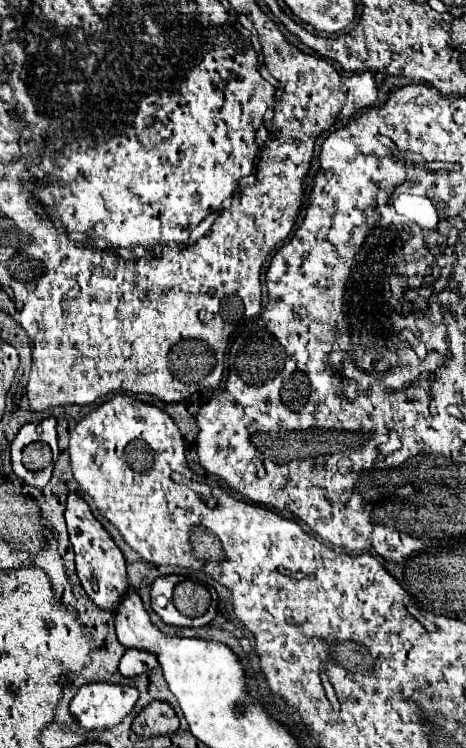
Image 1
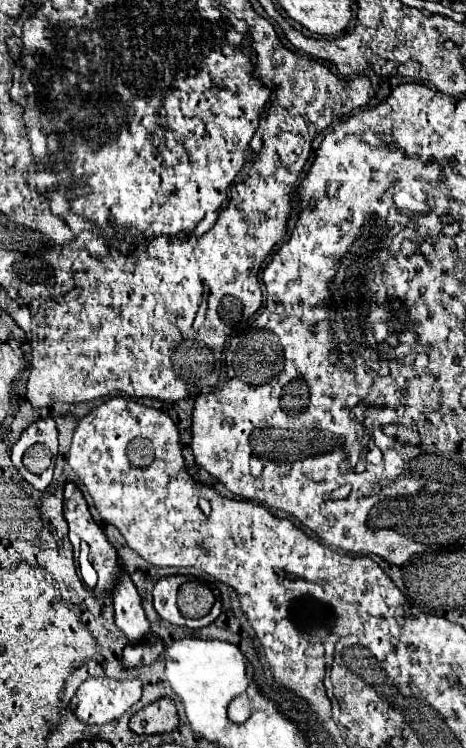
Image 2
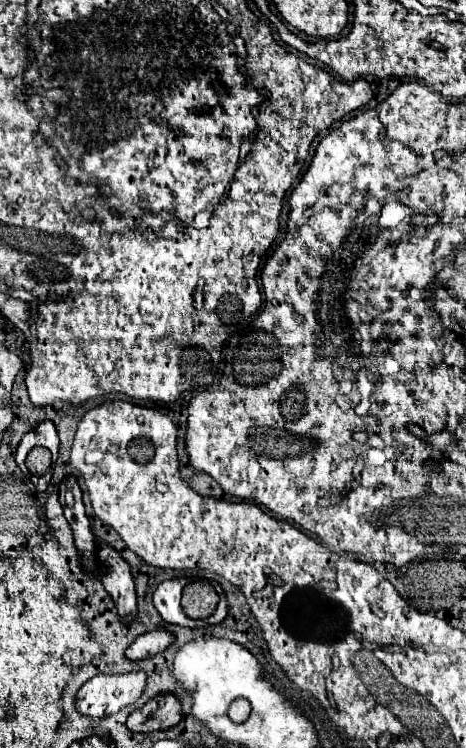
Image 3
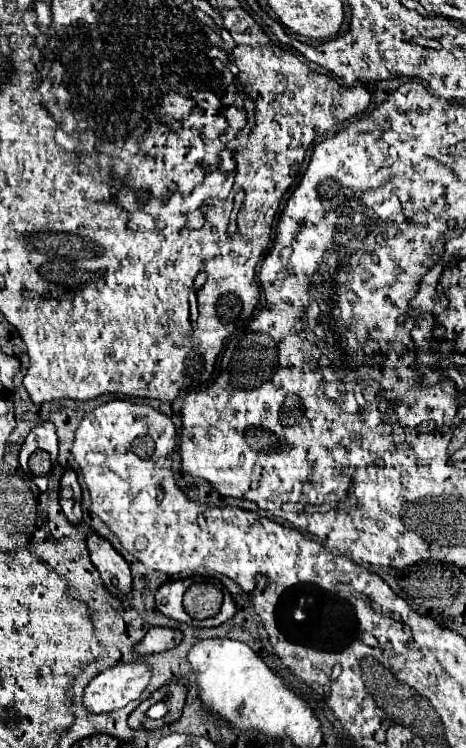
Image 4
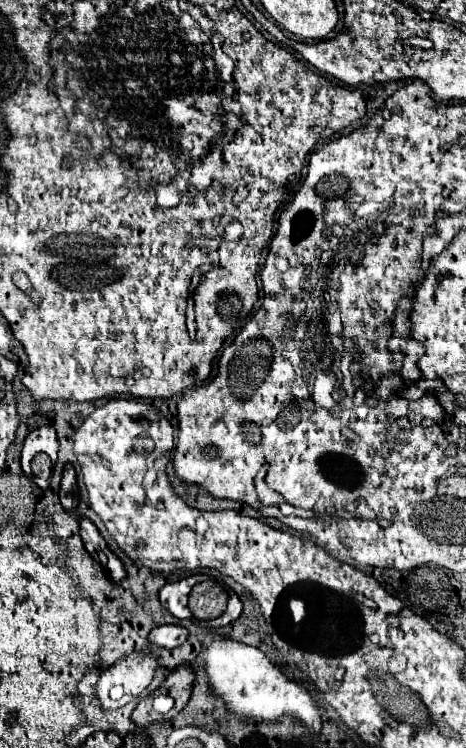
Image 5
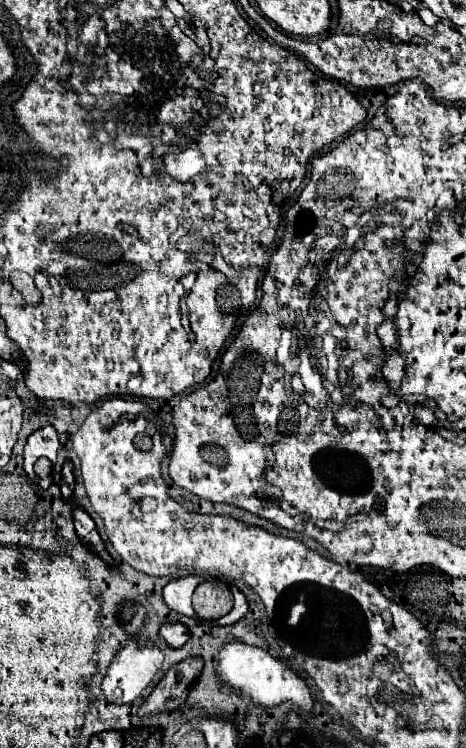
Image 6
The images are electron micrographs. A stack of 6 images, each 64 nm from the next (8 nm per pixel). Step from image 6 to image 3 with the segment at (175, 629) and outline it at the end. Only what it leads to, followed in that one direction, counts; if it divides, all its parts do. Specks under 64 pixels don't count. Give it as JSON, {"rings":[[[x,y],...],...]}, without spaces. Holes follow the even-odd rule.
{"rings":[[[158,628],[158,630],[152,630],[152,632],[146,632],[142,636],[136,638],[136,642],[126,650],[126,658],[130,660],[144,660],[144,658],[152,658],[160,652],[164,652],[170,642],[174,642],[174,634],[170,634],[168,630],[164,628]]]}

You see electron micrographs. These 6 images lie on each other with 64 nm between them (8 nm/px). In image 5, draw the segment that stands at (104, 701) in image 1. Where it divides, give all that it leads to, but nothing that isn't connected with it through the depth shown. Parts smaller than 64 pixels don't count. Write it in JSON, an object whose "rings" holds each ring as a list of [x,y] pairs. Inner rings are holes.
{"rings":[[[130,654],[102,672],[96,694],[104,708],[120,708],[136,700],[142,690],[152,682],[158,660],[148,654]]]}

